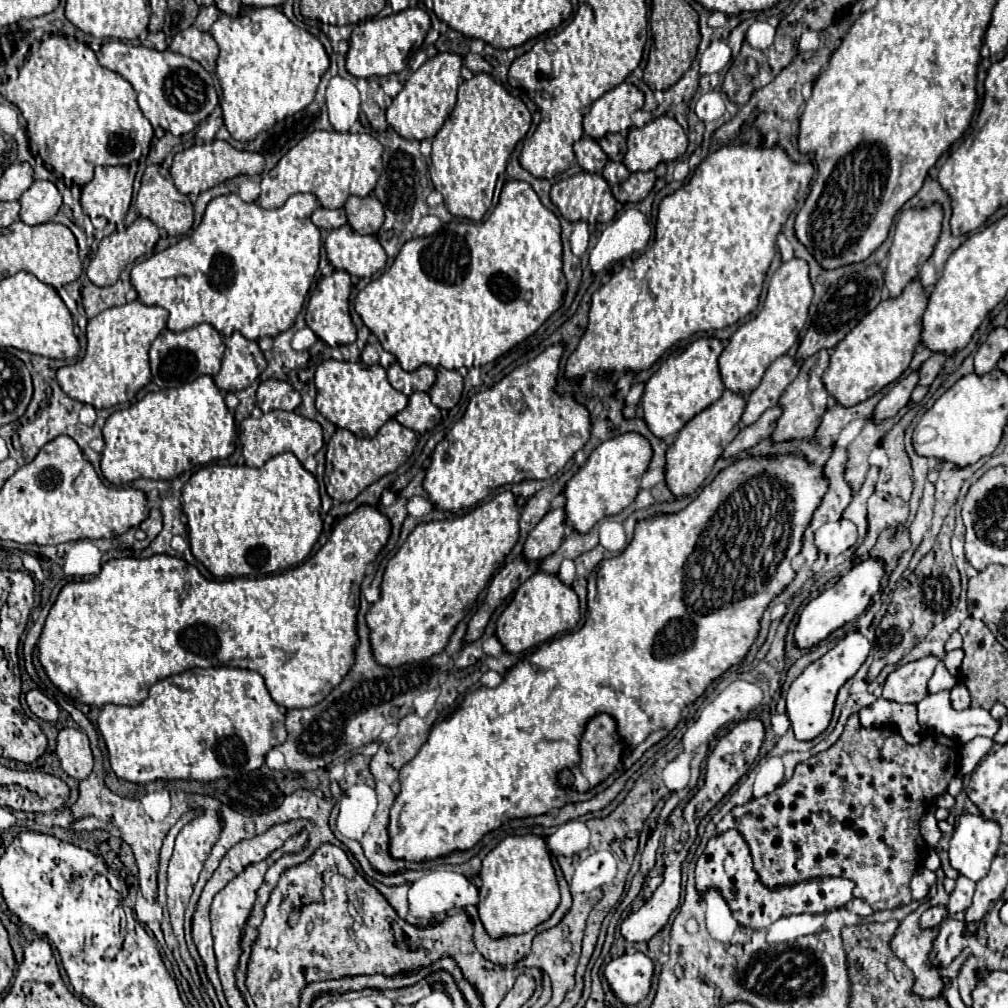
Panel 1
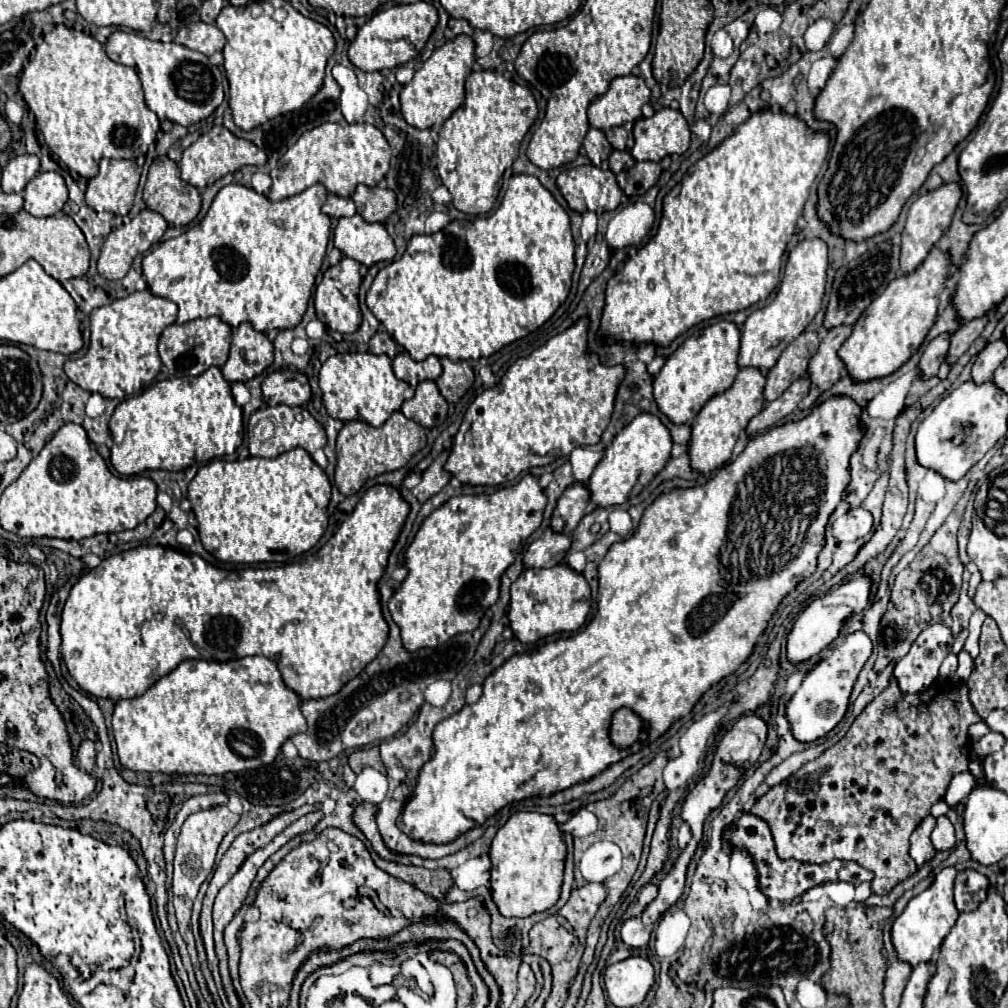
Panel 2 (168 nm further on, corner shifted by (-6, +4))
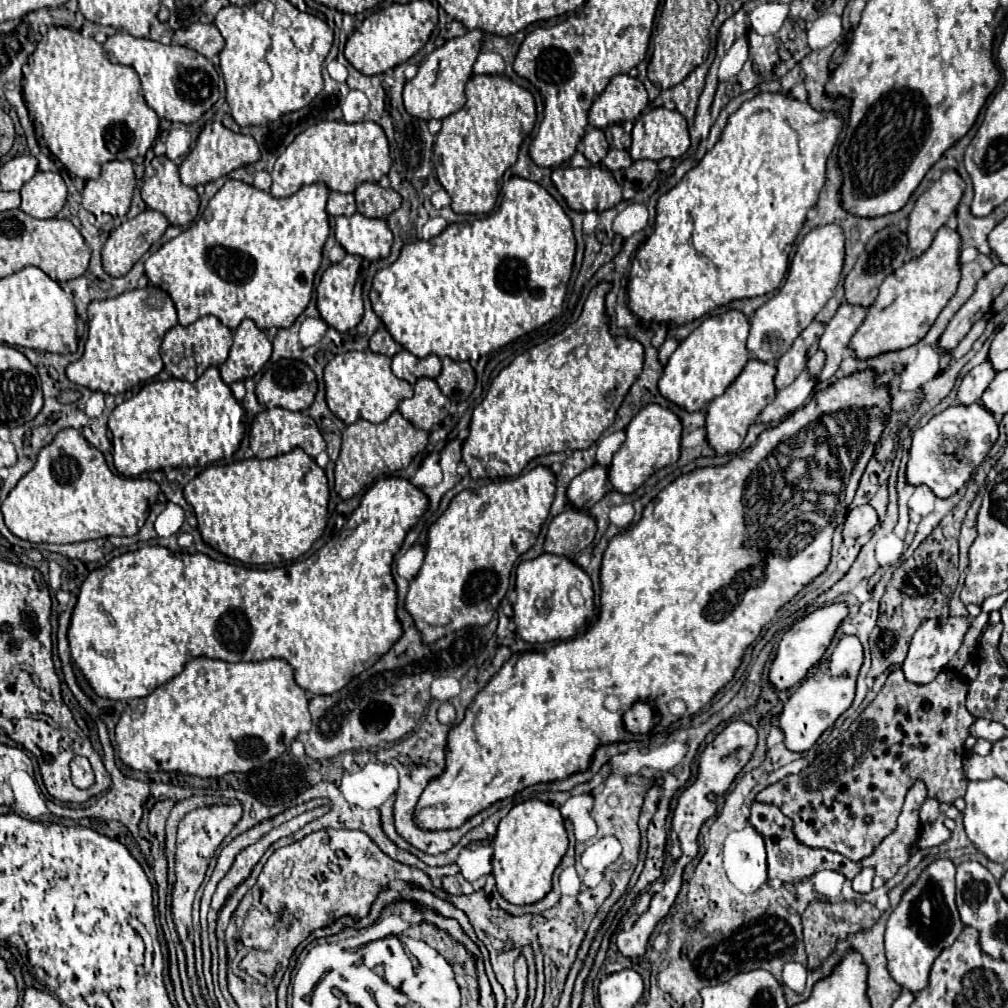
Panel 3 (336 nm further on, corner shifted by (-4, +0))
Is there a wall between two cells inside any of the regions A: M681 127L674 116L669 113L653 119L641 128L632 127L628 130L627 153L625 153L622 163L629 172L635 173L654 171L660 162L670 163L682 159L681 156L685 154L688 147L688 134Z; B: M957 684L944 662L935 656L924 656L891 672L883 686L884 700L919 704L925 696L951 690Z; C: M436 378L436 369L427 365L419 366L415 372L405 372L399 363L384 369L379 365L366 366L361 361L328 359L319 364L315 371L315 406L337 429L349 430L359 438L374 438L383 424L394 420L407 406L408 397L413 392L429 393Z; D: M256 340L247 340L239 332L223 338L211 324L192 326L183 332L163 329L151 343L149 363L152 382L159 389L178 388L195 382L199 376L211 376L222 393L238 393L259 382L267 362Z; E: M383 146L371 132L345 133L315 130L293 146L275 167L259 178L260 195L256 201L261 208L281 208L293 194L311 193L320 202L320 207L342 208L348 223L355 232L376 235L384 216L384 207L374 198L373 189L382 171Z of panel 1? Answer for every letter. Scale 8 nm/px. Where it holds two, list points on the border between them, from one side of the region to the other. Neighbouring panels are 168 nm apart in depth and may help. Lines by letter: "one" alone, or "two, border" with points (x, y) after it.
A: one
B: two, border (938, 660), (927, 681), (928, 692)
C: two, border (386, 369), (388, 381), (407, 397)
D: two, border (224, 338), (224, 350), (220, 368), (214, 377)
E: two, border (371, 195), (351, 195), (344, 202), (344, 208)

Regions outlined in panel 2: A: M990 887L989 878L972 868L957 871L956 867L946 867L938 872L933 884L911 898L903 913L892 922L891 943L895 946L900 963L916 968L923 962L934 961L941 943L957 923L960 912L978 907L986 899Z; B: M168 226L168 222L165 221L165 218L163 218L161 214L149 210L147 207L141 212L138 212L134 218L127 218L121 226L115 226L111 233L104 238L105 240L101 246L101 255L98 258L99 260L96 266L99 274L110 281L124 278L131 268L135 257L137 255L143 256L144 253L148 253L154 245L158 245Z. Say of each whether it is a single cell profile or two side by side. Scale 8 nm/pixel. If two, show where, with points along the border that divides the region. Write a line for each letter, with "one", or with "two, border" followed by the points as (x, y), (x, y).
A: two, border (957, 871), (953, 881), (953, 901), (954, 906), (959, 912)
B: one

